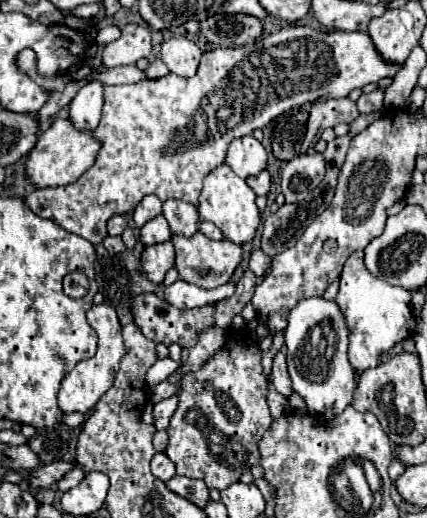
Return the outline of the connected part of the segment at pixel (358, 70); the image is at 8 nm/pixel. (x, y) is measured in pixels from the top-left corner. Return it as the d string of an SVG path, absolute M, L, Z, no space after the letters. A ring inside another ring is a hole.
M288 26L276 34L258 38L254 46L246 44L240 48L216 48L204 52L200 68L192 78L168 74L138 84L106 86L102 120L94 130L94 136L102 140L94 166L72 184L34 190L26 198L26 204L36 216L52 220L92 244L100 244L108 236L106 222L116 214L122 216L134 212L136 204L148 194L158 196L162 202L178 198L198 206L204 176L208 176L212 168L224 164L230 140L252 134L256 128L264 128L270 120L290 108L300 108L306 102L326 98L346 98L354 88L364 88L382 78L394 78L400 68L400 64L388 64L388 60L376 52L376 46L366 32L320 32L308 26ZM230 62L238 64L230 70Z

